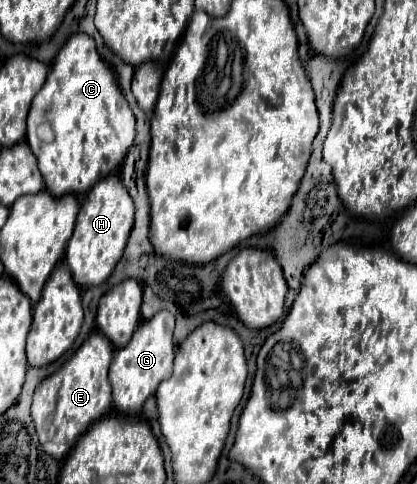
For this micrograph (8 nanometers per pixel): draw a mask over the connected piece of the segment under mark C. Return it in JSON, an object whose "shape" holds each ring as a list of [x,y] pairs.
{"shape":[[[73,34],[57,52],[47,82],[39,90],[39,94],[31,102],[31,110],[27,116],[27,136],[25,142],[29,144],[31,152],[39,160],[39,170],[45,180],[45,188],[55,194],[85,194],[99,178],[115,172],[131,142],[135,140],[135,116],[119,90],[117,78],[113,70],[103,62],[95,48],[95,40],[87,34]]]}

